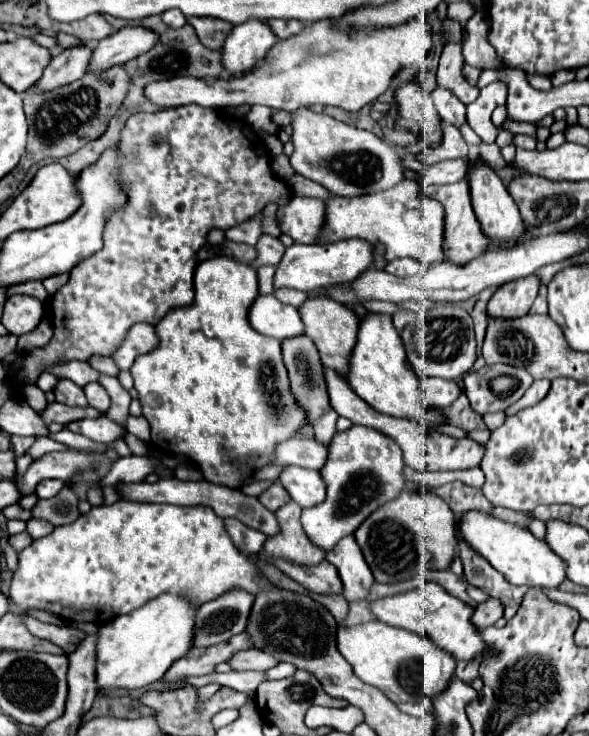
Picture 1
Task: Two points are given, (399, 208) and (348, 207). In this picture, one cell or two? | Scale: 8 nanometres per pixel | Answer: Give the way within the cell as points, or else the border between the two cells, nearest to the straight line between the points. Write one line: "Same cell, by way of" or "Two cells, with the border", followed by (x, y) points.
Same cell, by way of (398, 209)

